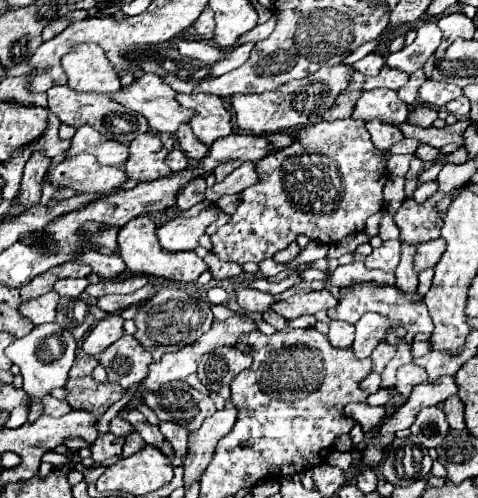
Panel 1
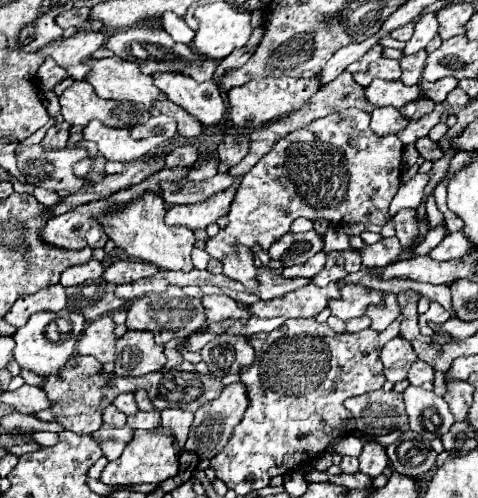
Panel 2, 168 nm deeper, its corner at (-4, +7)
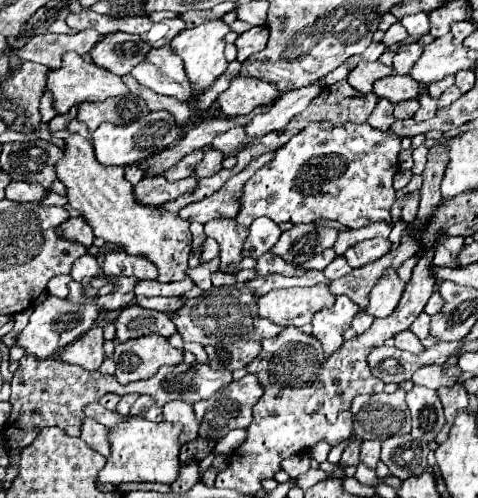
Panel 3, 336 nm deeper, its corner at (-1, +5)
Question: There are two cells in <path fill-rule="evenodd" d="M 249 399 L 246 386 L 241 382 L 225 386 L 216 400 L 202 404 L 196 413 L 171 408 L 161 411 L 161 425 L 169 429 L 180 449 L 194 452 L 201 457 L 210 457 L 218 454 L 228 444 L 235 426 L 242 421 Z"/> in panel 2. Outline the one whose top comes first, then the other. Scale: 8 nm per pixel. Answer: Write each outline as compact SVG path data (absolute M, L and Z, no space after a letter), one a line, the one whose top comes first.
M241 381L225 386L216 400L202 404L196 410L184 449L201 457L210 457L218 454L228 444L228 439L231 438L235 426L242 421L248 405L247 388Z
M171 408L161 411L161 425L169 429L180 449L184 449L186 439L188 439L190 428L194 421L195 413Z

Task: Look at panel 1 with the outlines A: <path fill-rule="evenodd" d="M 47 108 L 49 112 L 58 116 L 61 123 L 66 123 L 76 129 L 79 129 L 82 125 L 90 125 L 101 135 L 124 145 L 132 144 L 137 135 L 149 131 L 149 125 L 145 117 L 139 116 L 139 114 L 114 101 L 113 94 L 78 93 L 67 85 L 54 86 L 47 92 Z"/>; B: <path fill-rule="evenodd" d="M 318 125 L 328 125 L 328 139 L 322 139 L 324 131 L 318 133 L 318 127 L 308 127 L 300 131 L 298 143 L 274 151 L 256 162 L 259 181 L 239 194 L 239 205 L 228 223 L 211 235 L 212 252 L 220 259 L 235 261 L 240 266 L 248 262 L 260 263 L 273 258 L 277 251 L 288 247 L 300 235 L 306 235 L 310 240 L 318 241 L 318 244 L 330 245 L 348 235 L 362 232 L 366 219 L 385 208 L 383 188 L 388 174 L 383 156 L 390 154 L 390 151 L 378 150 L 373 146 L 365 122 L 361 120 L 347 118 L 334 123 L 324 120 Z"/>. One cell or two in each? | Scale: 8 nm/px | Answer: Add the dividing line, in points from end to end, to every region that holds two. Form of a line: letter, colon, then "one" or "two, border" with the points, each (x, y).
A: one
B: one

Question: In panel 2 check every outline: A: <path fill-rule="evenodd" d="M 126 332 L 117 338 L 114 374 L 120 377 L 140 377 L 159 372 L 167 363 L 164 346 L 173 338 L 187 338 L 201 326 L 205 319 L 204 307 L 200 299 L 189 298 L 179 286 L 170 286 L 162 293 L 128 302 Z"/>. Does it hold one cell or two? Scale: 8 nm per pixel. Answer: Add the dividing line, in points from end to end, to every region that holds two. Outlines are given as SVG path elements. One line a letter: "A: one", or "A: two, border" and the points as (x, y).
A: two, border (128, 331), (151, 331), (154, 340), (163, 347)

